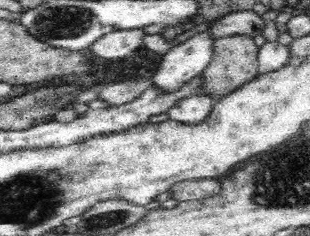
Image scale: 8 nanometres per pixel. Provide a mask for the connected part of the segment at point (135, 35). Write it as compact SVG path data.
M120 29L107 33L105 37L92 43L89 49L96 57L121 59L135 50L143 48L147 37L149 37L149 33L145 29Z

